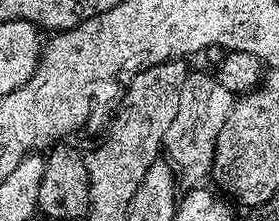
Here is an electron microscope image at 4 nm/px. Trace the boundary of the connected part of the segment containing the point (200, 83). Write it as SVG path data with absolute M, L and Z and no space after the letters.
M191 73L184 81L177 105L177 117L173 117L169 133L165 133L163 147L172 168L177 169L182 178L184 175L191 182L189 184L198 184L198 179L206 180L210 176L217 133L221 133L221 125L225 125L225 117L229 117L235 101L236 96L232 95L229 89L225 89L225 85L221 85L221 81L214 74Z

